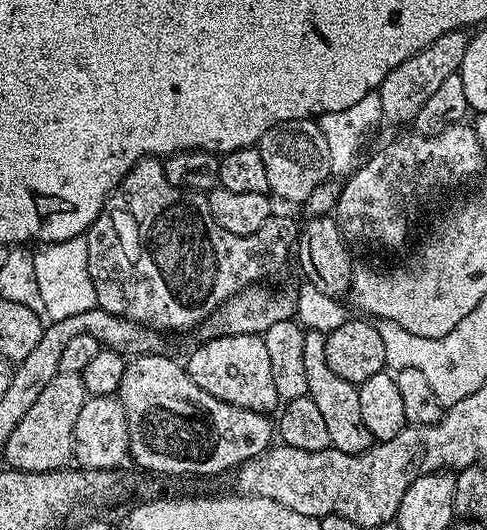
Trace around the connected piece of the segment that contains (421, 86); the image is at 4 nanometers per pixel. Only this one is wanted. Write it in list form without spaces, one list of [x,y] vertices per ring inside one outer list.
[[[465,31],[445,32],[424,46],[424,50],[400,62],[400,66],[396,66],[396,70],[392,70],[376,89],[382,107],[382,120],[390,124],[409,125],[413,122],[416,114],[420,114],[424,102],[428,102],[428,98],[432,98],[432,94],[436,94],[436,89],[444,83],[444,78],[461,69],[469,45],[470,36]]]

